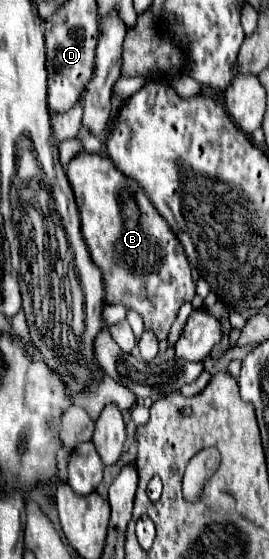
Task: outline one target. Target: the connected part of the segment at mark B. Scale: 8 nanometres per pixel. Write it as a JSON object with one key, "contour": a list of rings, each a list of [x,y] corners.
{"contour":[[[79,152],[67,164],[67,178],[77,200],[83,240],[91,252],[91,260],[97,264],[105,280],[107,302],[119,304],[127,310],[137,310],[145,318],[145,328],[153,330],[159,340],[165,340],[171,324],[177,318],[179,308],[185,302],[191,302],[195,296],[195,282],[191,280],[189,260],[181,242],[171,232],[167,222],[159,216],[141,186],[135,180],[123,176],[107,156]]]}

